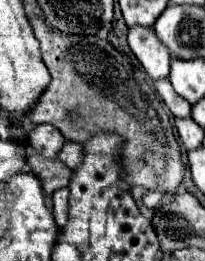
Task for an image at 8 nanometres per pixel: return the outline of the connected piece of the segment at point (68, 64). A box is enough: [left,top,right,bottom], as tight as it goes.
[28,17,186,195]

